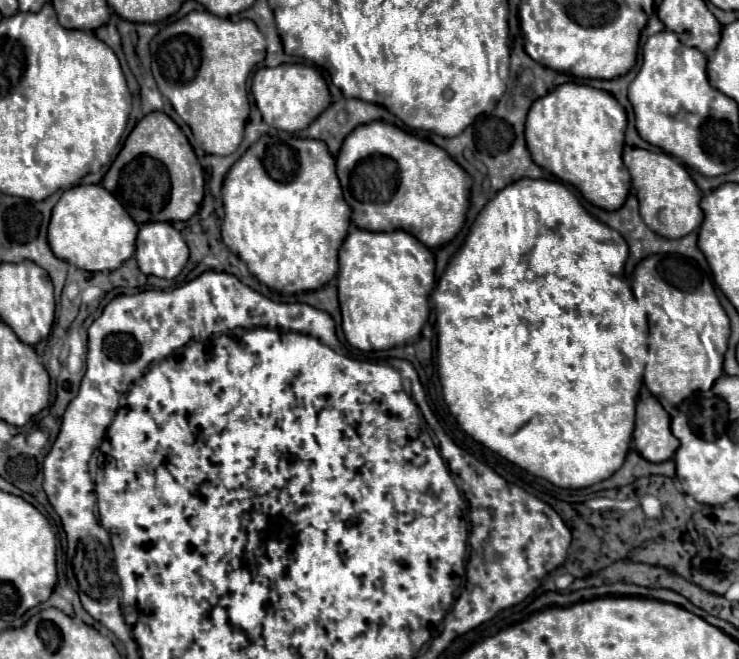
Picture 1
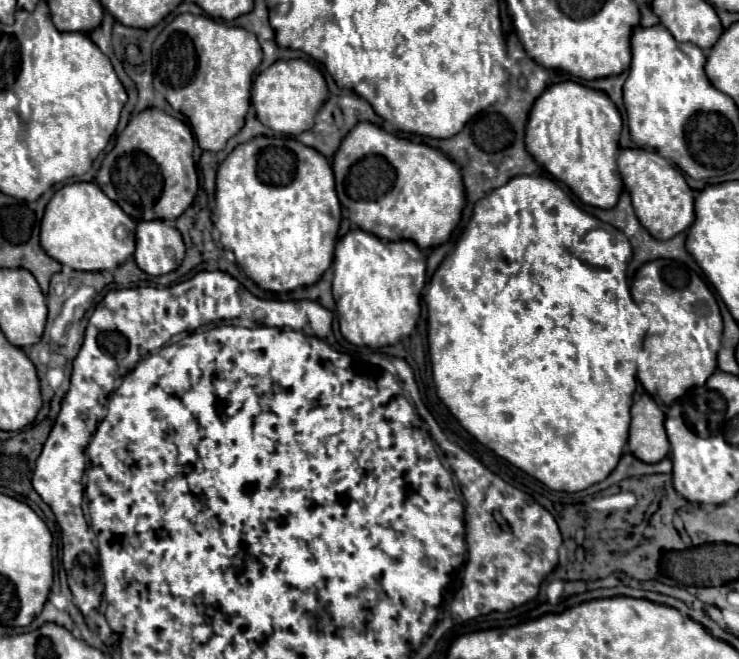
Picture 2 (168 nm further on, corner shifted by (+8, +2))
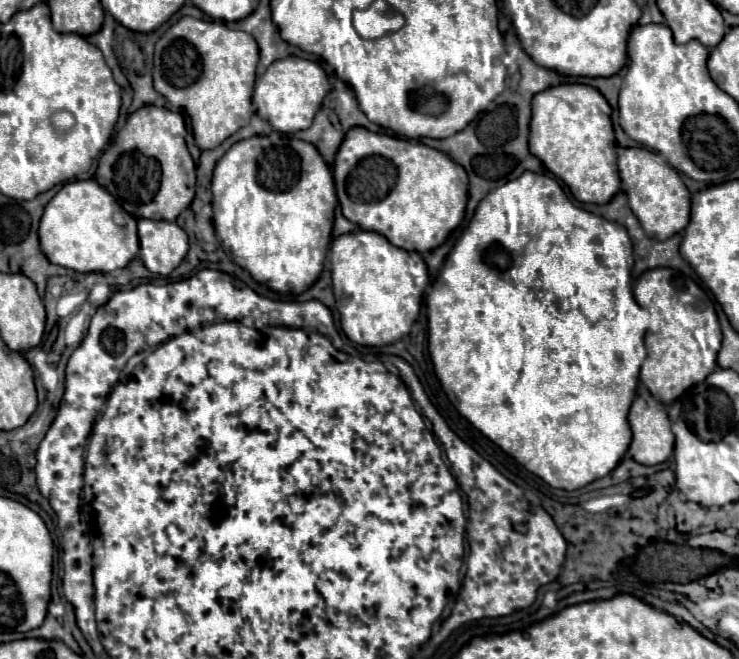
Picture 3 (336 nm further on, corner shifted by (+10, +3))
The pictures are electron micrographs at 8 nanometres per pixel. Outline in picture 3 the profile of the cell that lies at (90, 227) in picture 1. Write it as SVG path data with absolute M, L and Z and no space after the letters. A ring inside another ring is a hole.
M73 181L67 183L47 205L39 223L41 251L55 265L79 271L79 273L109 273L127 267L127 263L139 251L137 223L125 213L127 225L117 227L113 213L119 211L117 201L97 185L97 181Z

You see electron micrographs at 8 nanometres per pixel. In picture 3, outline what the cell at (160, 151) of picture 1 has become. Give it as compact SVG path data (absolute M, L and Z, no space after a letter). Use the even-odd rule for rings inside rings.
M145 105L129 115L125 127L117 133L111 147L101 155L95 181L107 189L131 217L175 221L177 215L191 205L196 186L196 163L185 145L185 121L181 113L169 111L165 107Z

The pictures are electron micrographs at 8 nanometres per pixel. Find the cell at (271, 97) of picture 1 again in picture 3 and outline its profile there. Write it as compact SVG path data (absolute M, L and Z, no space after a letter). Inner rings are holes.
M285 57L273 61L267 71L257 79L253 105L257 109L257 115L269 121L273 129L281 133L297 133L311 127L313 117L319 111L323 97L329 93L329 89L331 85L327 81L325 69L319 63L301 57Z

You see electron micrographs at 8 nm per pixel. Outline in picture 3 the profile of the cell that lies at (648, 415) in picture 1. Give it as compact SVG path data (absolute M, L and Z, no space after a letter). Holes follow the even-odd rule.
M643 391L633 401L627 419L633 431L629 455L641 465L657 465L667 461L673 453L675 437L671 433L671 421L663 403Z

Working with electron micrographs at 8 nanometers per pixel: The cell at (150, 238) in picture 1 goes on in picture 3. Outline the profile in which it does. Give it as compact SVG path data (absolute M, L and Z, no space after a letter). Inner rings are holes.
M139 219L139 257L155 275L169 275L187 255L187 233L169 221Z

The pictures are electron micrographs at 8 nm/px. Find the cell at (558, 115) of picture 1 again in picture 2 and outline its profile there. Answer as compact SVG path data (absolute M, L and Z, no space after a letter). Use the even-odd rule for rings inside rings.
M567 80L549 86L535 100L527 120L525 146L535 162L553 178L567 184L583 204L613 208L623 190L617 170L619 134L621 114L609 96Z

